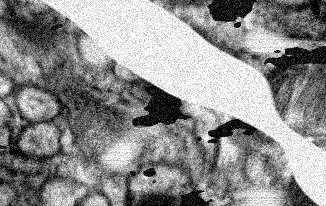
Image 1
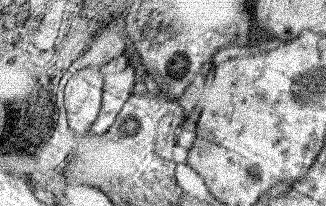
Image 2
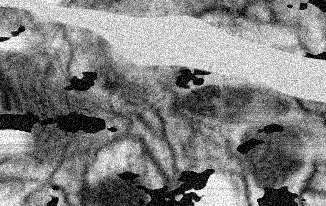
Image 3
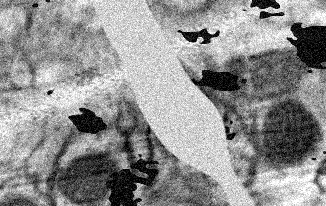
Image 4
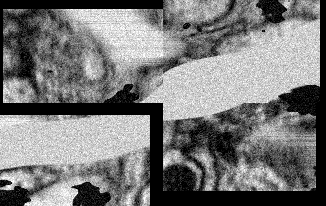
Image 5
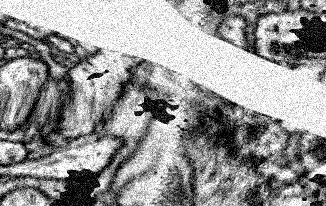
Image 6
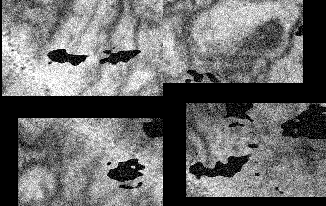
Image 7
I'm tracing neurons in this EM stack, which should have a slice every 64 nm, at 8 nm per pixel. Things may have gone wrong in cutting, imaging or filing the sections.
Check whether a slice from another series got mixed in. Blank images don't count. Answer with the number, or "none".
2

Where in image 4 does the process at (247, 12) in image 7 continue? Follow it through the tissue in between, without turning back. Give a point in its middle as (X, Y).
(248, 59)

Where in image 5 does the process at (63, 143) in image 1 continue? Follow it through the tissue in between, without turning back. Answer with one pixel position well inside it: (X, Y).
(52, 91)

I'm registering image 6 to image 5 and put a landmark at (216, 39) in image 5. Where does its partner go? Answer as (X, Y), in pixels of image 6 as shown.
(247, 18)

